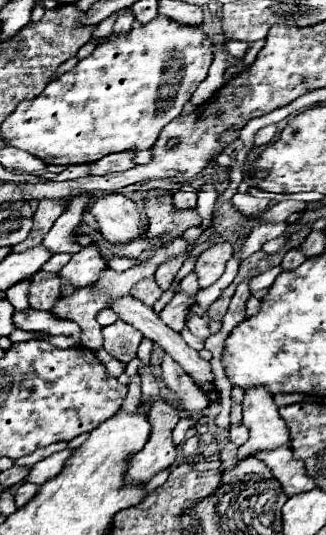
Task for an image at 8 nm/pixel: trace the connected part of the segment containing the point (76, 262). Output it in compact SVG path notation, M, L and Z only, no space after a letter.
M96 245L84 247L80 253L72 255L70 263L64 265L58 273L62 285L72 285L74 289L92 287L106 269L106 261L100 257Z

